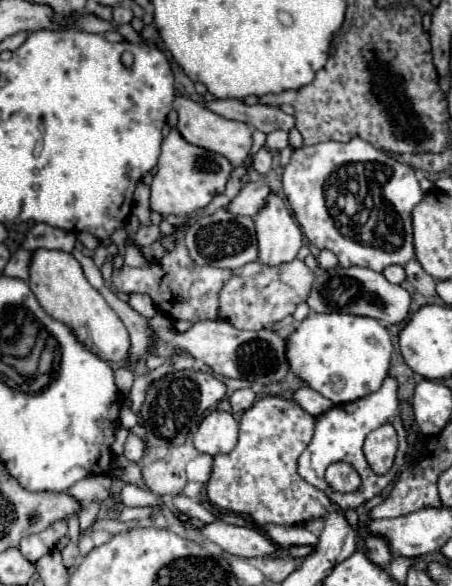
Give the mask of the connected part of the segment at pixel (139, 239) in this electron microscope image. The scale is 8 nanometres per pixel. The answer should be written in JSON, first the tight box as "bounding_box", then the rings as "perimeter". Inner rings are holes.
{"bounding_box":[136,225,160,247],"perimeter":[[[140,225],[140,229],[138,229],[138,233],[136,233],[136,243],[140,245],[140,247],[150,247],[154,241],[158,241],[160,239],[160,229],[158,229],[158,225],[150,225],[150,227],[142,227]]]}

